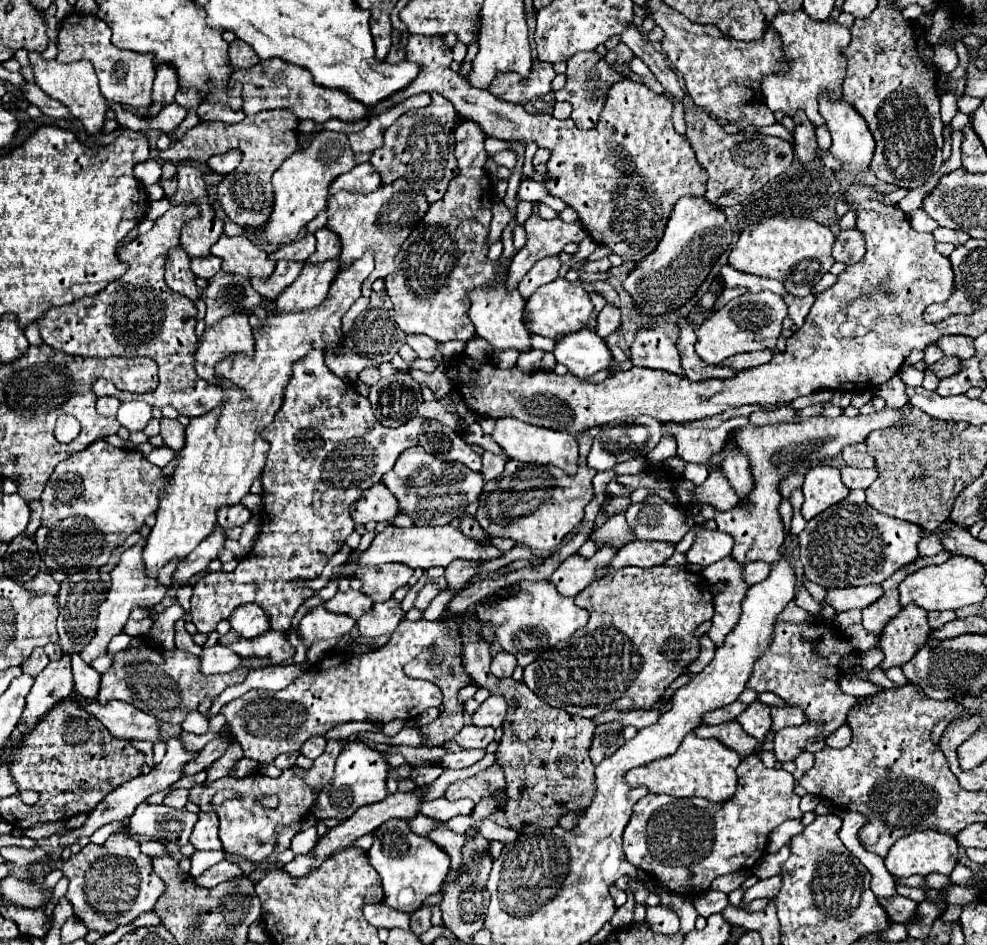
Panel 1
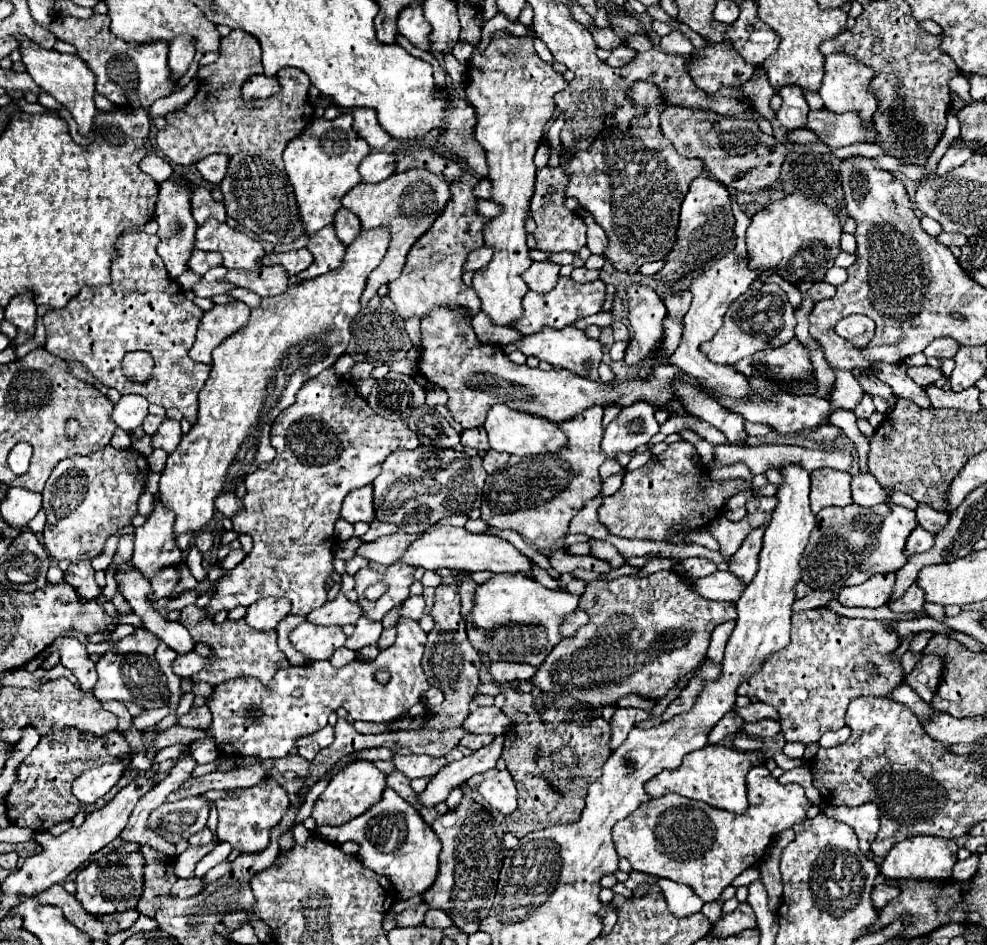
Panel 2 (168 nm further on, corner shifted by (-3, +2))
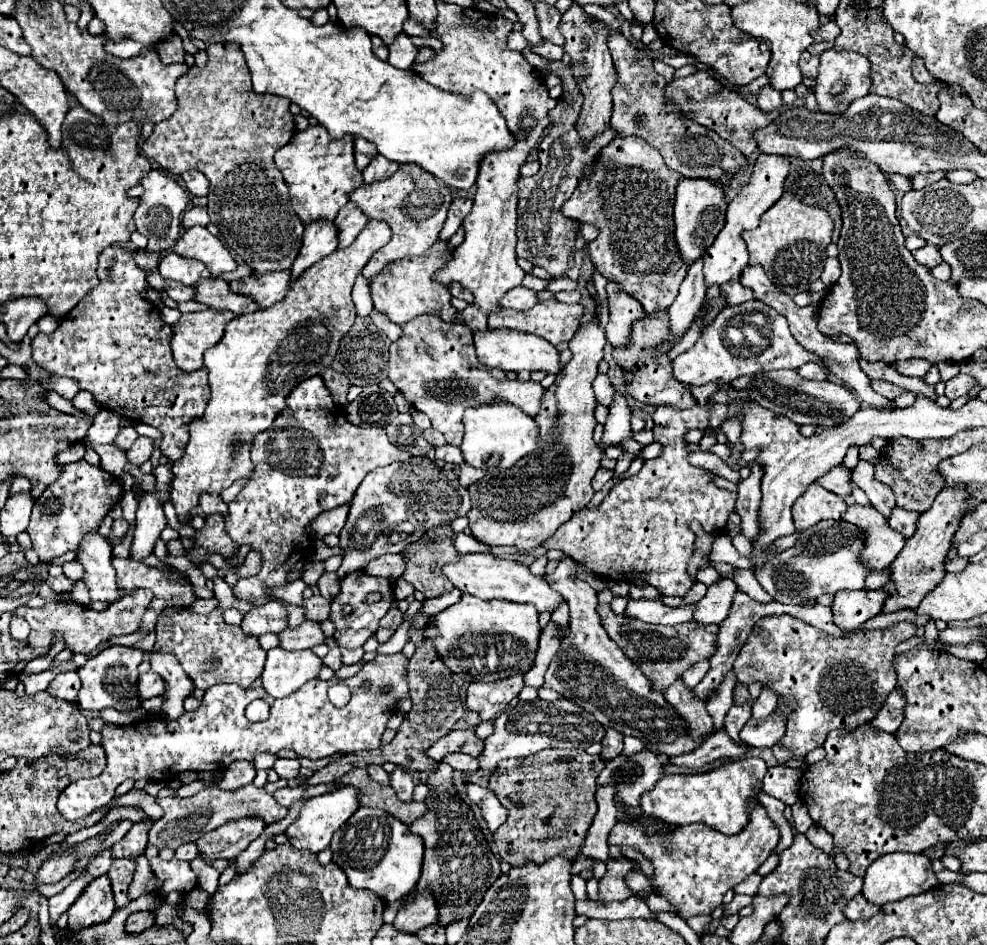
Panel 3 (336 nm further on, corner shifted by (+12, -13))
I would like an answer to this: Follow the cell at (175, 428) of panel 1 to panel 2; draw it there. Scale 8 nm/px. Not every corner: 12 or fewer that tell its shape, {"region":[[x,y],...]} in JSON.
{"region":[[163,420],[151,446],[173,452],[181,440],[177,420]]}

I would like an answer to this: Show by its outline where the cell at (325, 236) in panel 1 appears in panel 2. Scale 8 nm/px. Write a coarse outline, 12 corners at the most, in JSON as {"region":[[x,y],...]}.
{"region":[[347,208],[337,210],[333,226],[345,246],[359,234],[359,218]]}

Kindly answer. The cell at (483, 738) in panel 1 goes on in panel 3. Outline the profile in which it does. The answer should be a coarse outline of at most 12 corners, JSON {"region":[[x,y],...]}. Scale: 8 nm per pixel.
{"region":[[448,753],[444,763],[456,771],[476,771],[478,759],[466,753]]}

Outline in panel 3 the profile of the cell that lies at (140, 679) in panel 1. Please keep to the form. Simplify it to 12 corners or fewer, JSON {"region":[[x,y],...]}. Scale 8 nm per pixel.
{"region":[[112,645],[78,669],[88,711],[140,707],[144,651]]}

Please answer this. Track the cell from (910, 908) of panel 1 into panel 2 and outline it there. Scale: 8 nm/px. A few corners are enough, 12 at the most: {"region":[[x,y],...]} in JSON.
{"region":[[877,884],[871,900],[877,908],[899,896],[897,886]]}

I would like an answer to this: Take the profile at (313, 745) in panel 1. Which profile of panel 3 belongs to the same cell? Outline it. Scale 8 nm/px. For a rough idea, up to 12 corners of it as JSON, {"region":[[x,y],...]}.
{"region":[[276,759],[274,771],[282,779],[296,779],[300,761]]}

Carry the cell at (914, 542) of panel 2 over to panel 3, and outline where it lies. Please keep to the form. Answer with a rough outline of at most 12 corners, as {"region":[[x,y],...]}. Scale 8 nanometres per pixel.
{"region":[[892,567],[886,571],[870,573],[866,585],[870,589],[882,589],[892,575]]}

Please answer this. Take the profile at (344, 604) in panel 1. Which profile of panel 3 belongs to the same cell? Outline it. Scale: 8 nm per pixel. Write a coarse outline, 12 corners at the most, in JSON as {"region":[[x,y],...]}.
{"region":[[304,621],[286,629],[280,647],[312,649],[326,641],[318,621]]}

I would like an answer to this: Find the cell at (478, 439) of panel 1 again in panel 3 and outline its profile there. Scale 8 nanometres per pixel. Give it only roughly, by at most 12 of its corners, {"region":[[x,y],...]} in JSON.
{"region":[[432,447],[426,455],[432,461],[462,465],[460,447]]}

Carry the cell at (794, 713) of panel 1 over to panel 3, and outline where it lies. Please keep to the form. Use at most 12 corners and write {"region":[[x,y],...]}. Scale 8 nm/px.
{"region":[[726,729],[712,733],[694,751],[670,757],[674,765],[702,767],[720,757],[744,757],[746,743]]}

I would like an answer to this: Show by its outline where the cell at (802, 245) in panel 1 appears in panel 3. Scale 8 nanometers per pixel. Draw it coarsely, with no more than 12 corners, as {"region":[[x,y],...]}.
{"region":[[784,195],[742,233],[750,265],[796,295],[820,279],[834,223]]}

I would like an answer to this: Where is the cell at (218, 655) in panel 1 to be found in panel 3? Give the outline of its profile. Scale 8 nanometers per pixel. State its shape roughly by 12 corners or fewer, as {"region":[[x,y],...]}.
{"region":[[154,671],[140,675],[140,699],[164,693],[164,679]]}

